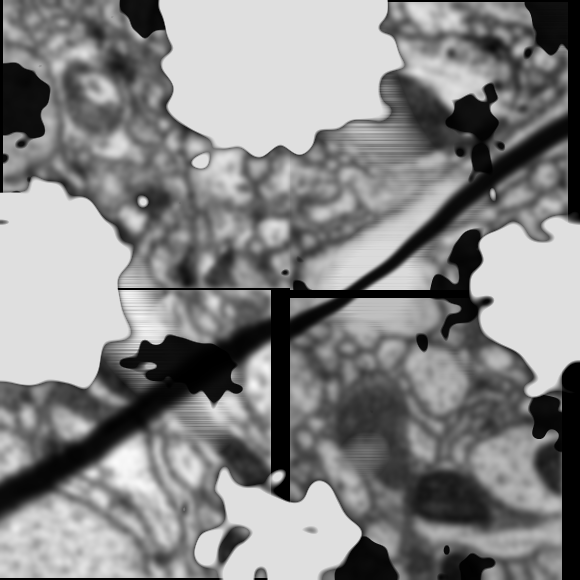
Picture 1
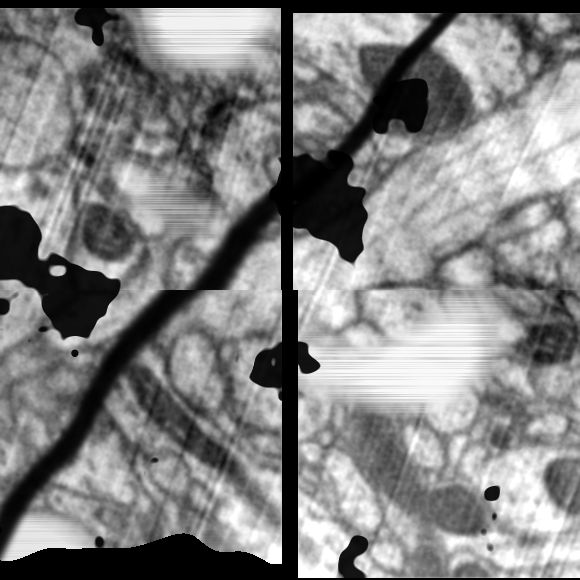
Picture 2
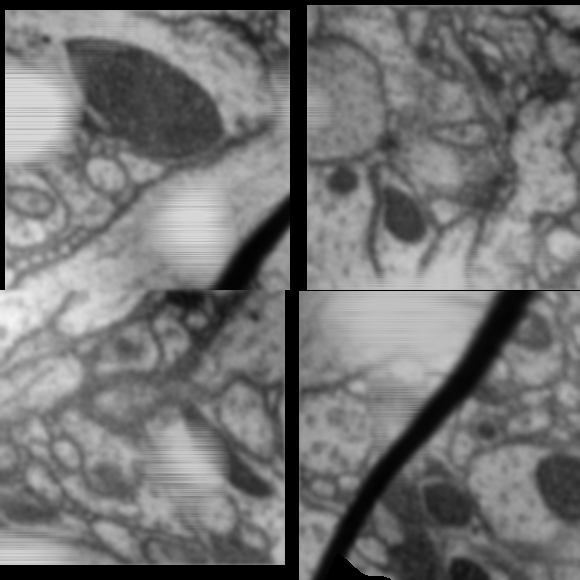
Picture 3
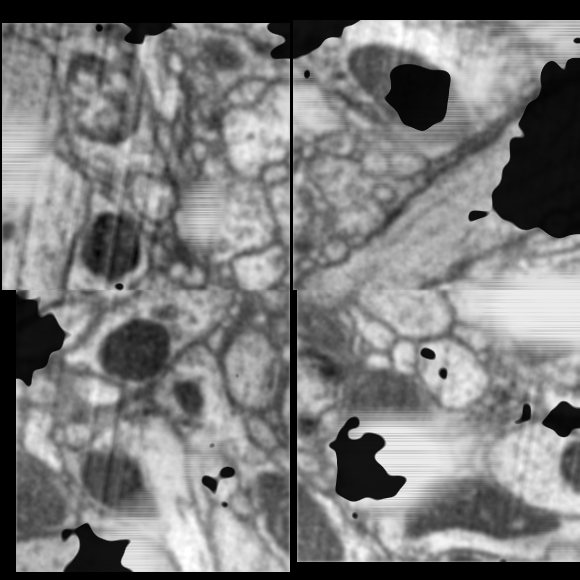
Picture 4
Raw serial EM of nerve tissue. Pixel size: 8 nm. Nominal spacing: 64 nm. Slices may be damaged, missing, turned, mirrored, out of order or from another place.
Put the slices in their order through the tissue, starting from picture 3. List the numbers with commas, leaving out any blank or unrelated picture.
3, 2, 1, 4

